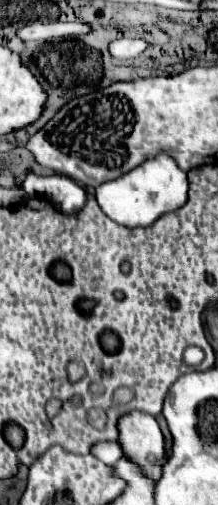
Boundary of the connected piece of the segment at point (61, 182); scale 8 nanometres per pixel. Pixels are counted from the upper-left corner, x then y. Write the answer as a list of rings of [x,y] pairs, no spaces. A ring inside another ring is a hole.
[[[29,173],[25,181],[21,183],[27,197],[39,195],[43,199],[49,199],[61,213],[79,213],[85,205],[85,191],[79,187],[73,179],[63,175],[51,175],[51,177],[39,177]]]

